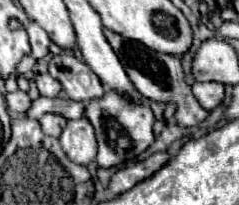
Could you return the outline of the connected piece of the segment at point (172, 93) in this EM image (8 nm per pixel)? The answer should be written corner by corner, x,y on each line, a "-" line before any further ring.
105,30
105,38
111,44
111,48
115,50
123,68
129,72
131,84
139,90
141,96
155,100
155,102
165,102
165,104
175,102
177,104
175,120
179,122
179,126
197,126
199,122
203,122
207,118
207,110
201,108
201,104
195,100
191,88
183,82
183,68
181,68
181,60
177,56
149,50
147,46
143,46
139,42
131,42
111,30

